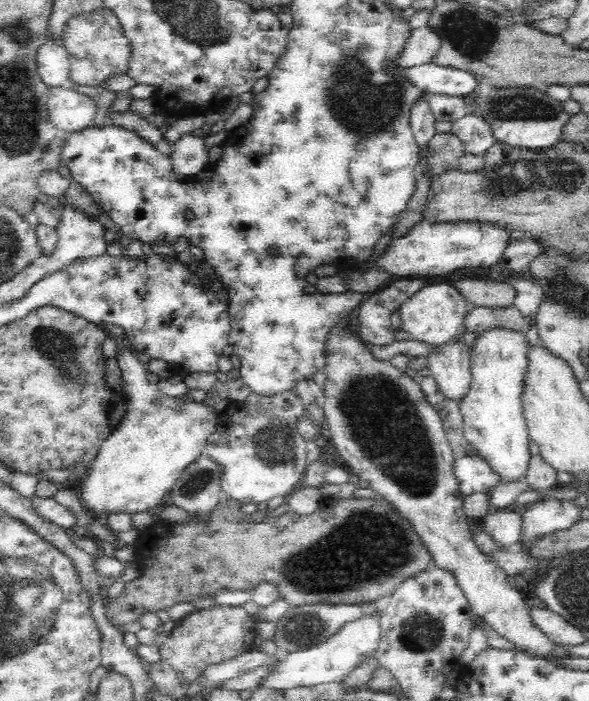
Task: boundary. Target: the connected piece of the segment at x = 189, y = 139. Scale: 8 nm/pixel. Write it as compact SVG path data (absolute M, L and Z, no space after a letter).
M184 133L173 145L174 150L170 154L173 171L182 180L197 178L210 167L204 138Z

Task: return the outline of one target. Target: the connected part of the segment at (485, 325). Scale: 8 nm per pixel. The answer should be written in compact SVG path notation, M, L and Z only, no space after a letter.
M514 305L498 309L470 306L460 333L480 334L495 329L506 329L527 336L534 326L535 320L531 316L524 316Z

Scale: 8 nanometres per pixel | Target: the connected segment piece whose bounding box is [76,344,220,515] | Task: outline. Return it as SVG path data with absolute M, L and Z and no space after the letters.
M127 344L118 349L115 357L122 371L123 387L120 392L128 399L127 414L116 431L104 440L90 468L88 478L84 478L84 482L76 490L92 515L119 512L133 515L146 512L148 509L155 512L169 497L172 486L180 478L184 469L192 462L196 462L200 454L205 452L208 438L217 432L220 416L216 414L212 402L195 402L191 397L183 400L182 396L170 399L155 386L151 386L146 375L146 365L138 360L136 352Z

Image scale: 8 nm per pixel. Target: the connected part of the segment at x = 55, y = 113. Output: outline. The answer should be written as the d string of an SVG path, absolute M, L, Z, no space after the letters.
M68 85L51 90L46 108L51 126L67 135L90 127L97 112L92 98L73 91Z

